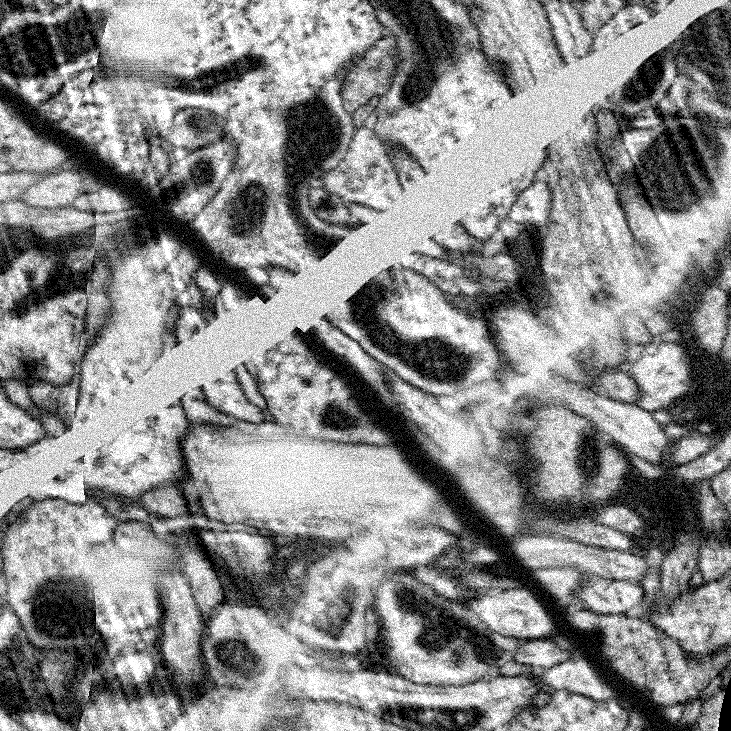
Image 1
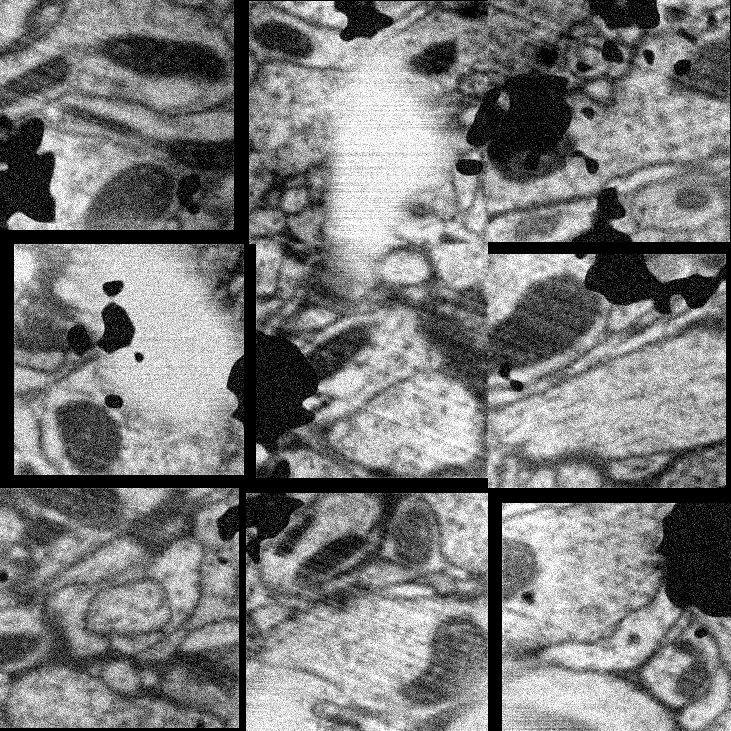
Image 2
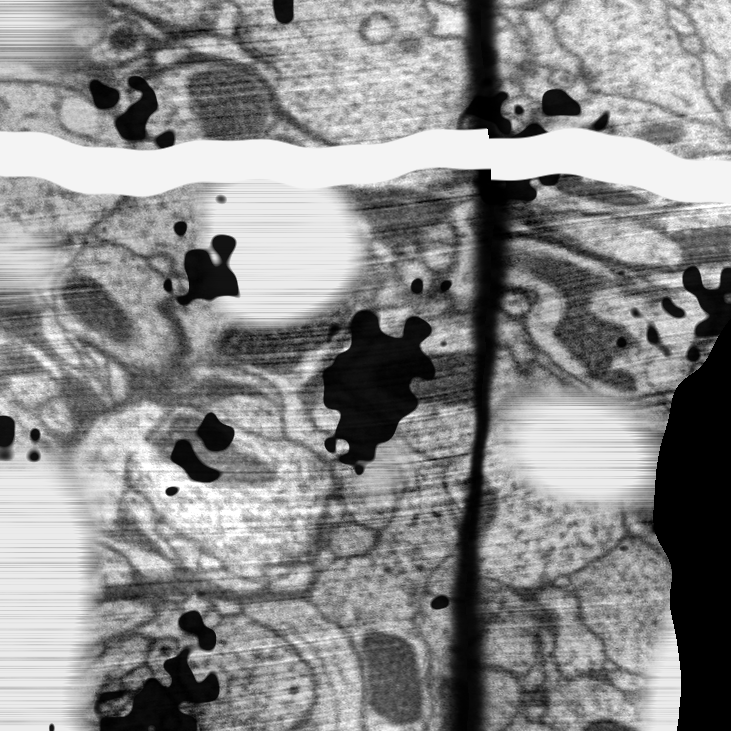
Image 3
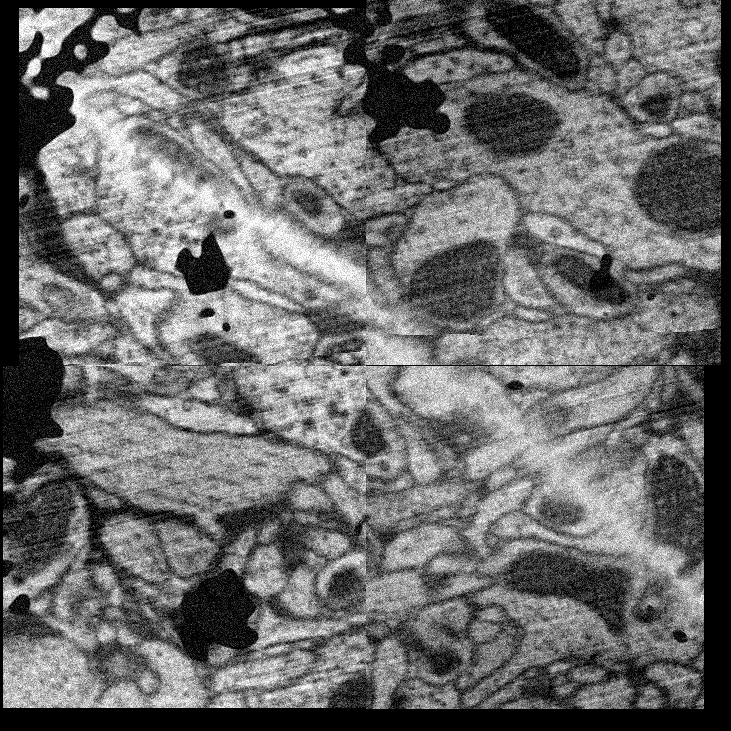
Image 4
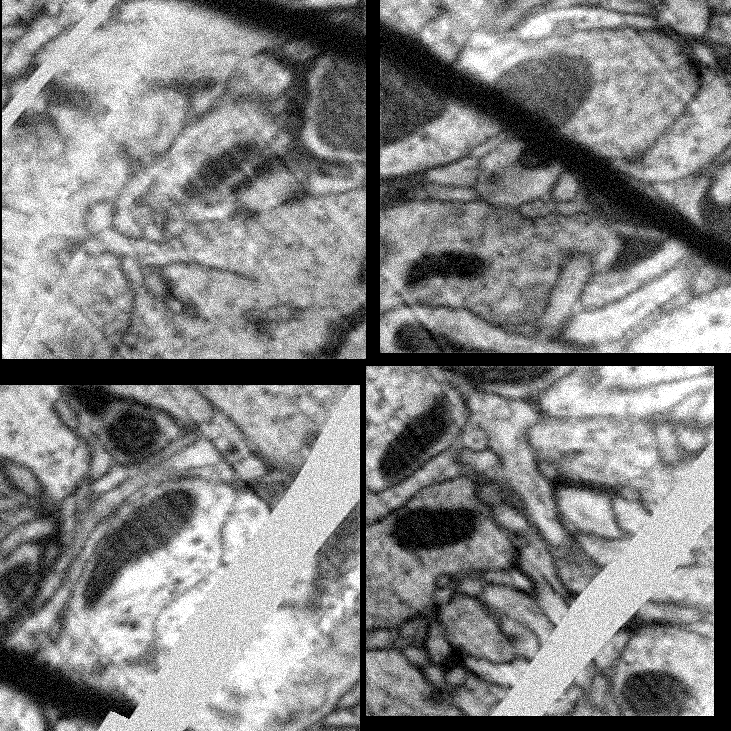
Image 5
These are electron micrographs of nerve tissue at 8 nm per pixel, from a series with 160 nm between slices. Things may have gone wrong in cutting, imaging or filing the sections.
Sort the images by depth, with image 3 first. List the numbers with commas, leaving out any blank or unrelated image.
3, 2, 5, 4, 1

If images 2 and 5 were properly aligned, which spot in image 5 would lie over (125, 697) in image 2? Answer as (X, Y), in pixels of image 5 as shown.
(693, 423)

